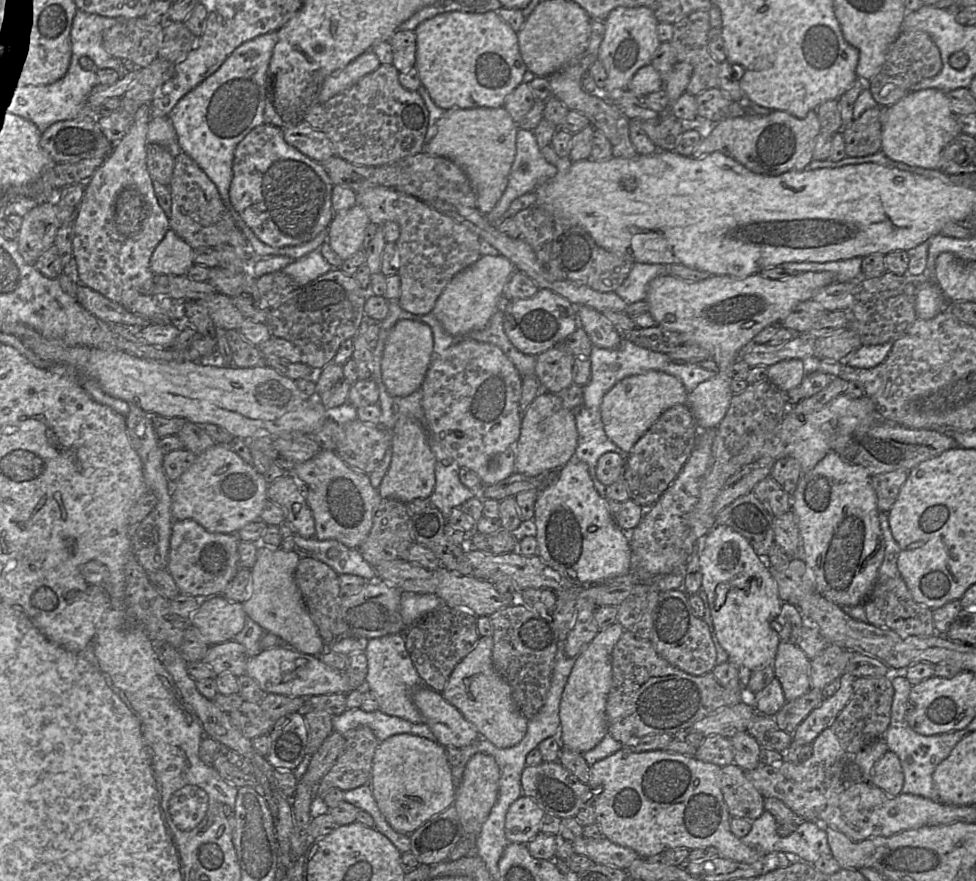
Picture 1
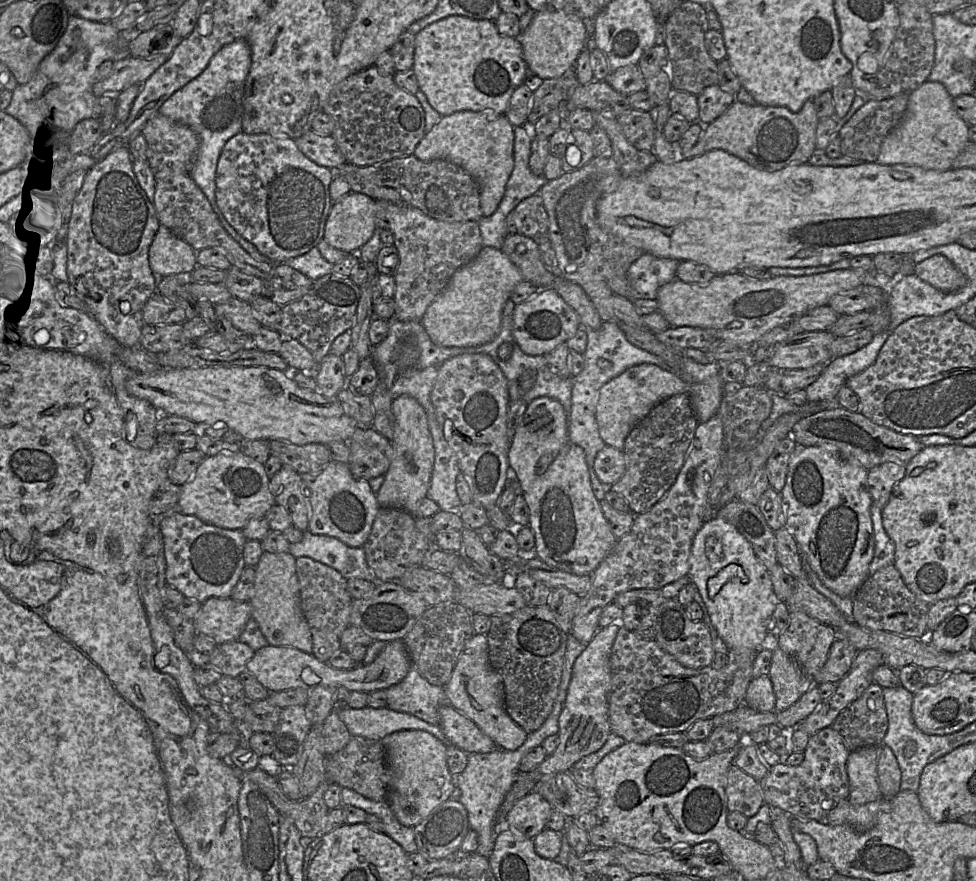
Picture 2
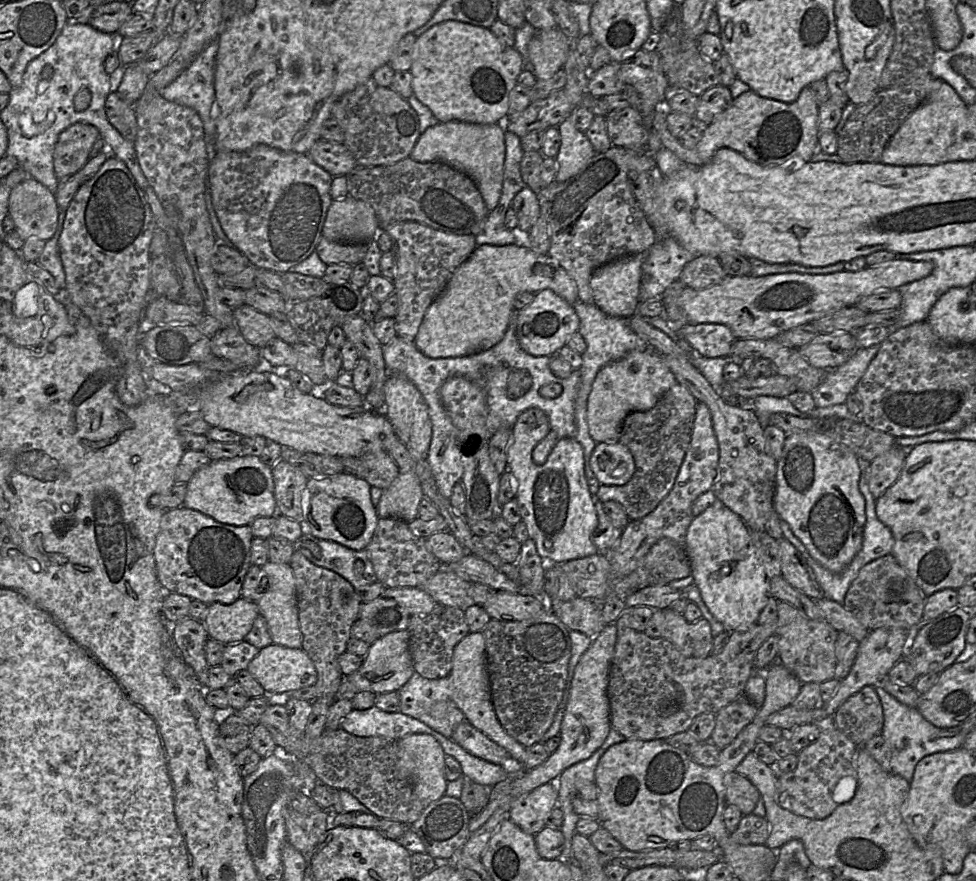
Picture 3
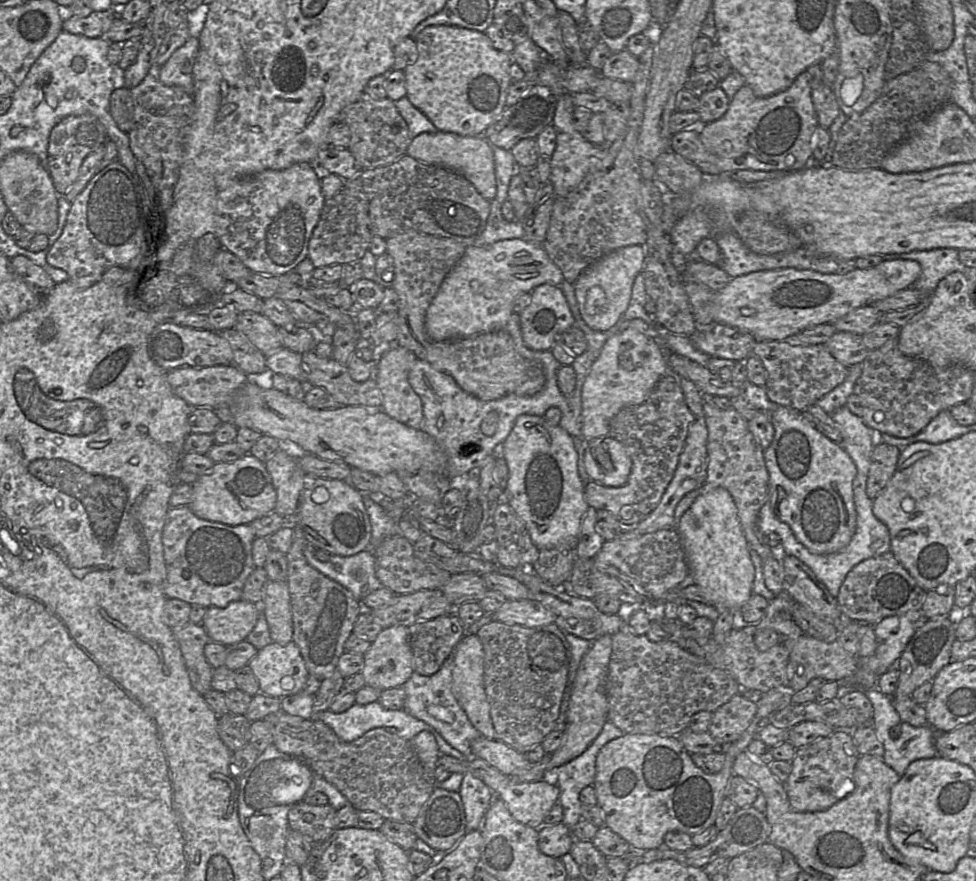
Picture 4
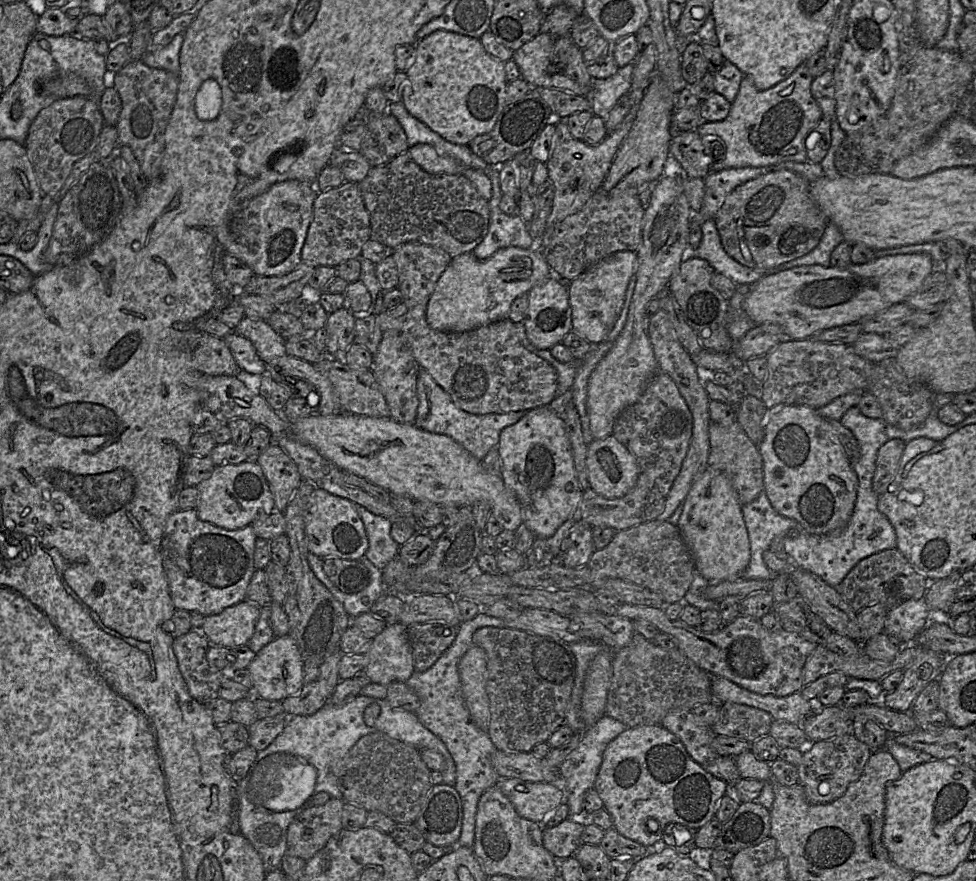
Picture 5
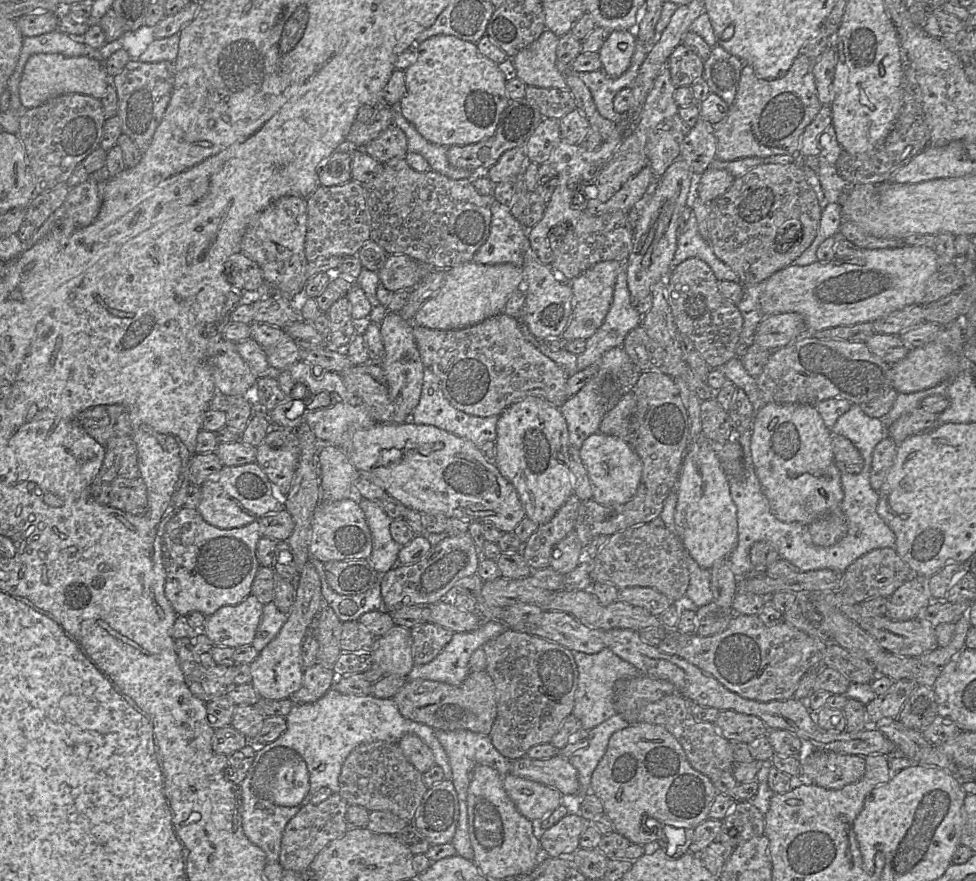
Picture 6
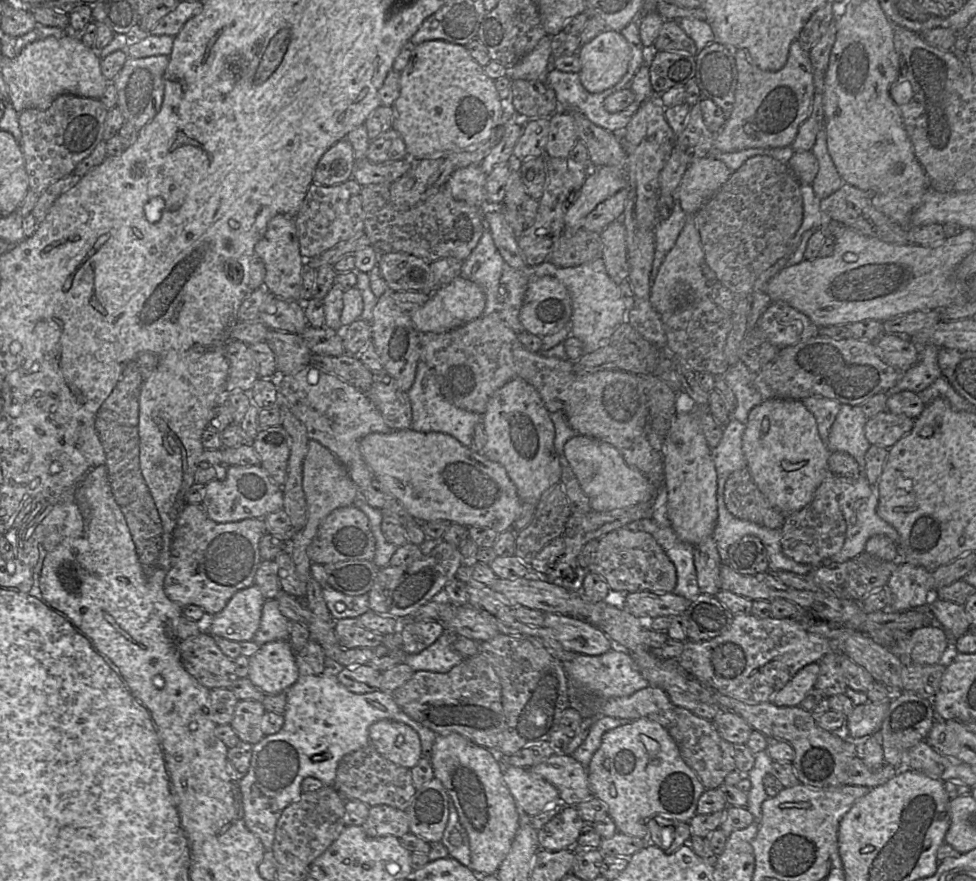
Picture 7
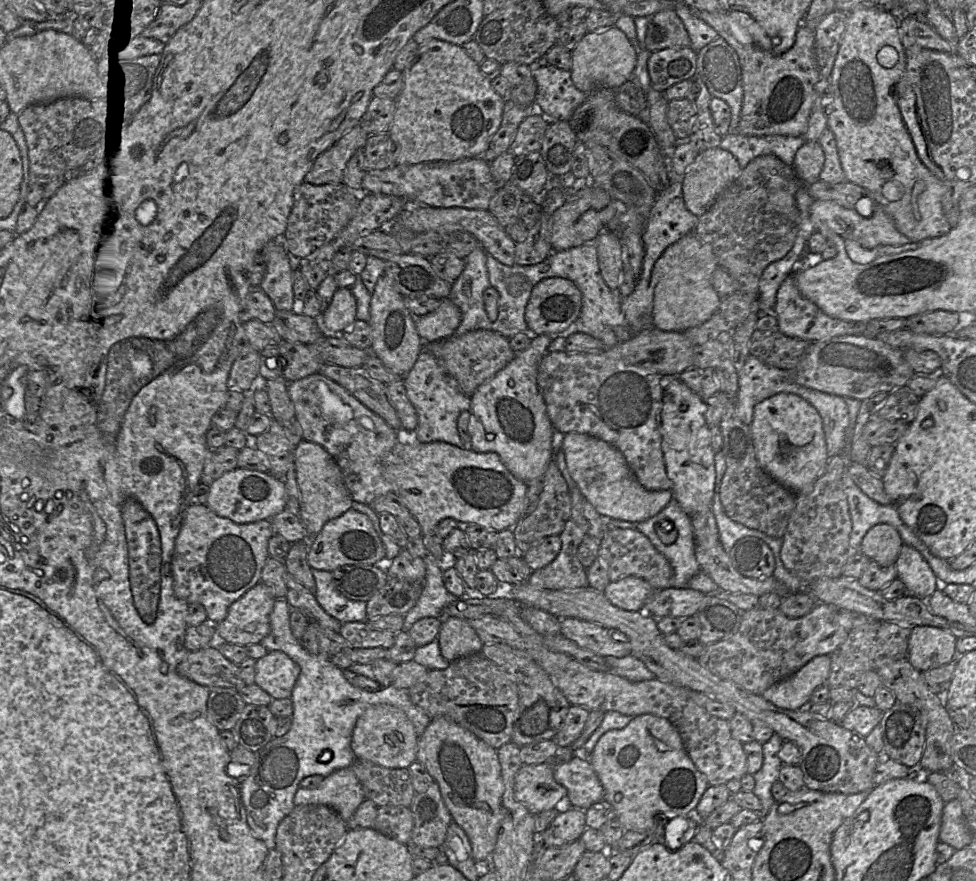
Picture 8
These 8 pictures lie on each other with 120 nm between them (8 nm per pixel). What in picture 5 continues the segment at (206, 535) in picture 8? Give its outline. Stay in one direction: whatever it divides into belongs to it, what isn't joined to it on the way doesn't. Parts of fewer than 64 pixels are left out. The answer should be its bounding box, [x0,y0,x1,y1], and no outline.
[161,508,256,616]

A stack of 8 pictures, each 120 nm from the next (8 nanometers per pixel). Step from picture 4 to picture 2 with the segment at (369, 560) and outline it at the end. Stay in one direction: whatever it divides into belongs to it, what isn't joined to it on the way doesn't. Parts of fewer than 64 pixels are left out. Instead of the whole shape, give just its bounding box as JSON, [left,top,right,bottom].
[289,531,377,582]

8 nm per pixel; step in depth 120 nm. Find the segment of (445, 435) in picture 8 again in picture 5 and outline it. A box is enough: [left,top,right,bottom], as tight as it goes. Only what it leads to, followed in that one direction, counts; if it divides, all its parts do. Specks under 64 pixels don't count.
[413,368,525,461]

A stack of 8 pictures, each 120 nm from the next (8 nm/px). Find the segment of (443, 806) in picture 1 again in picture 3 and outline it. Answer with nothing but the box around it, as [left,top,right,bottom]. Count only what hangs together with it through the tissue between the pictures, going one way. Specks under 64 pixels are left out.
[397,733,446,807]

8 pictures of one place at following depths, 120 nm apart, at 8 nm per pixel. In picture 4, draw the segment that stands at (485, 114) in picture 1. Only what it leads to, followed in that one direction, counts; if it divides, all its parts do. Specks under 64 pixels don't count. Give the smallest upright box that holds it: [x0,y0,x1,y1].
[406,131,497,202]

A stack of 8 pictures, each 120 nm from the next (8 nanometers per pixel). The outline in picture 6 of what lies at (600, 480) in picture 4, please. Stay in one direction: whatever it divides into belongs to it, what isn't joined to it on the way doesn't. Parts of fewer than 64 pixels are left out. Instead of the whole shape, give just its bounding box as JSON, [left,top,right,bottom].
[579,432,642,505]

